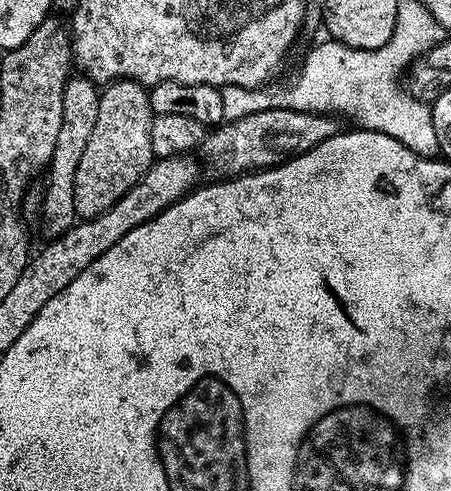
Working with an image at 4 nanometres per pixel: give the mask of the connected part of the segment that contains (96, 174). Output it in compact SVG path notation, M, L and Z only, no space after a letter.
M121 78L105 88L108 89L100 92L94 134L90 134L90 142L86 142L86 150L82 153L82 162L78 162L78 174L74 178L74 206L81 221L95 221L97 216L110 211L154 163L149 126L153 110L148 105L145 85Z

